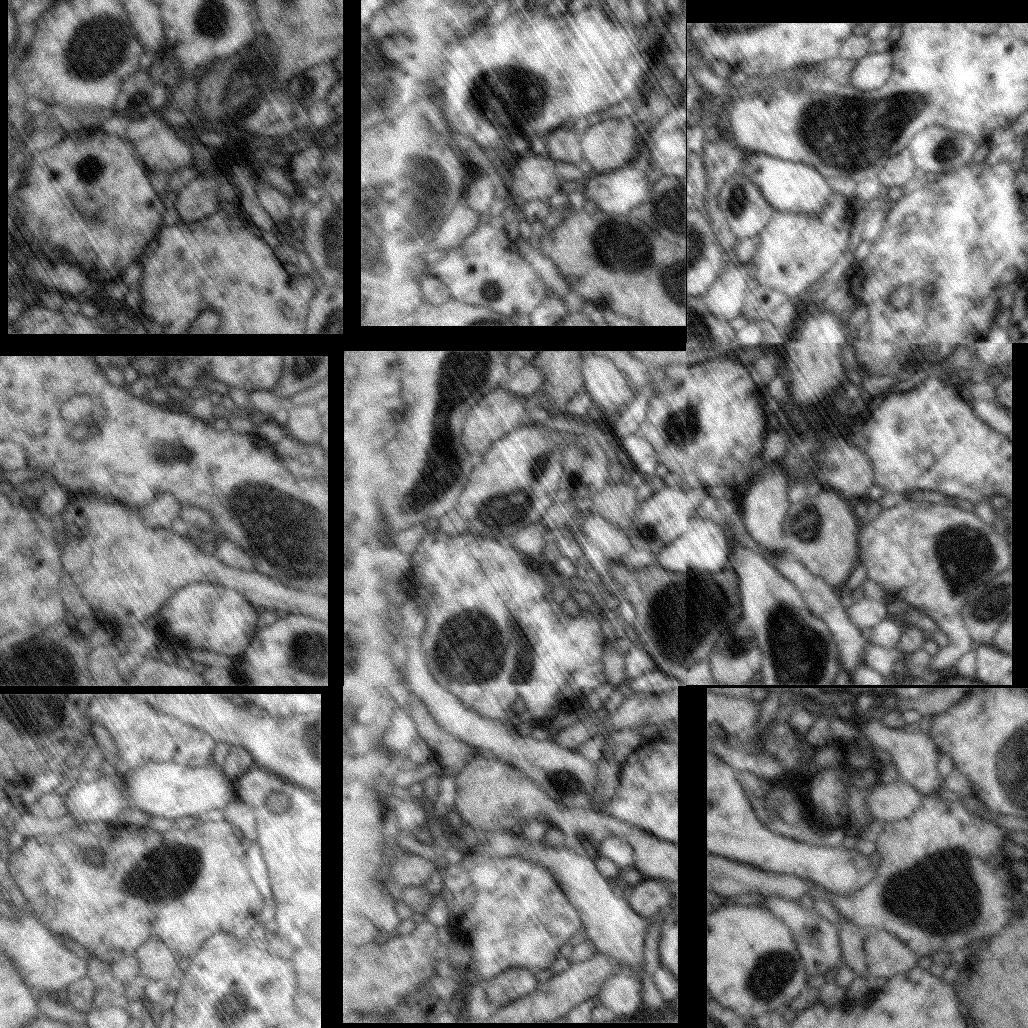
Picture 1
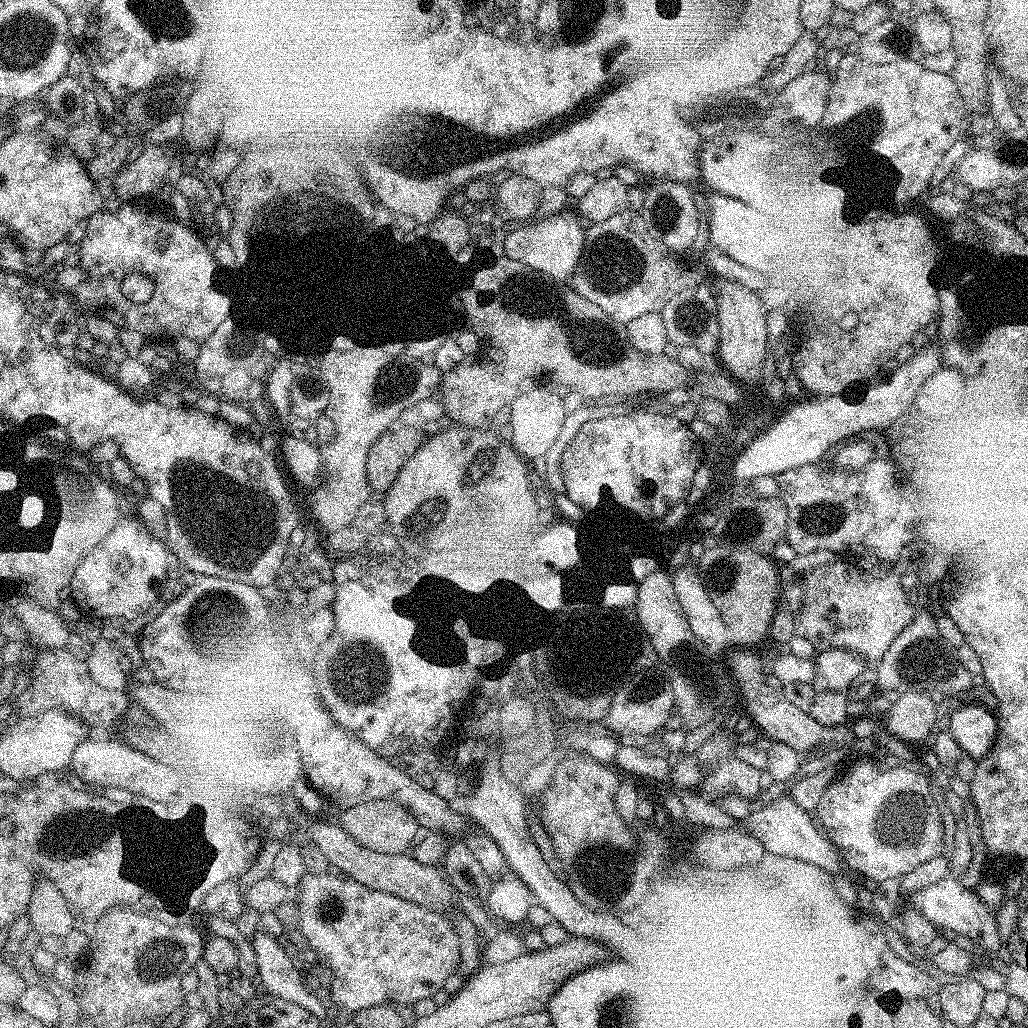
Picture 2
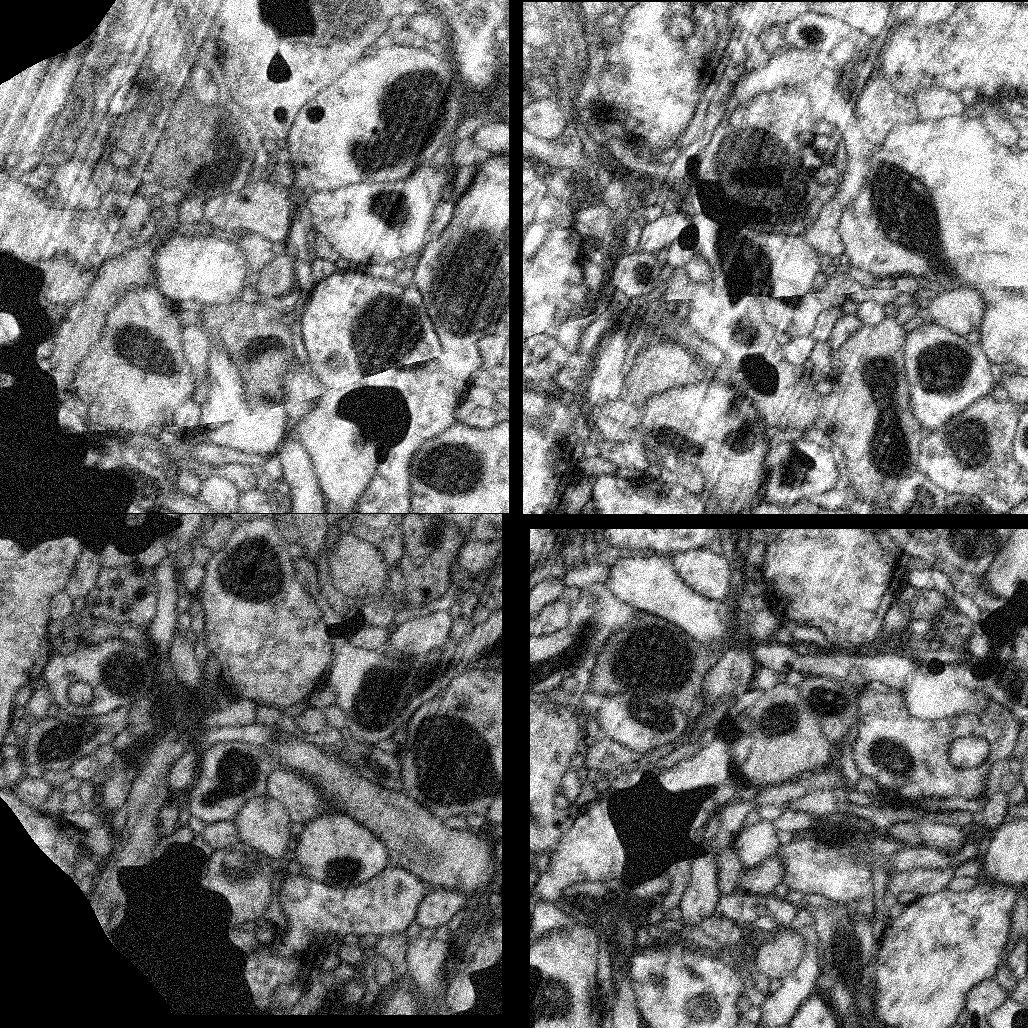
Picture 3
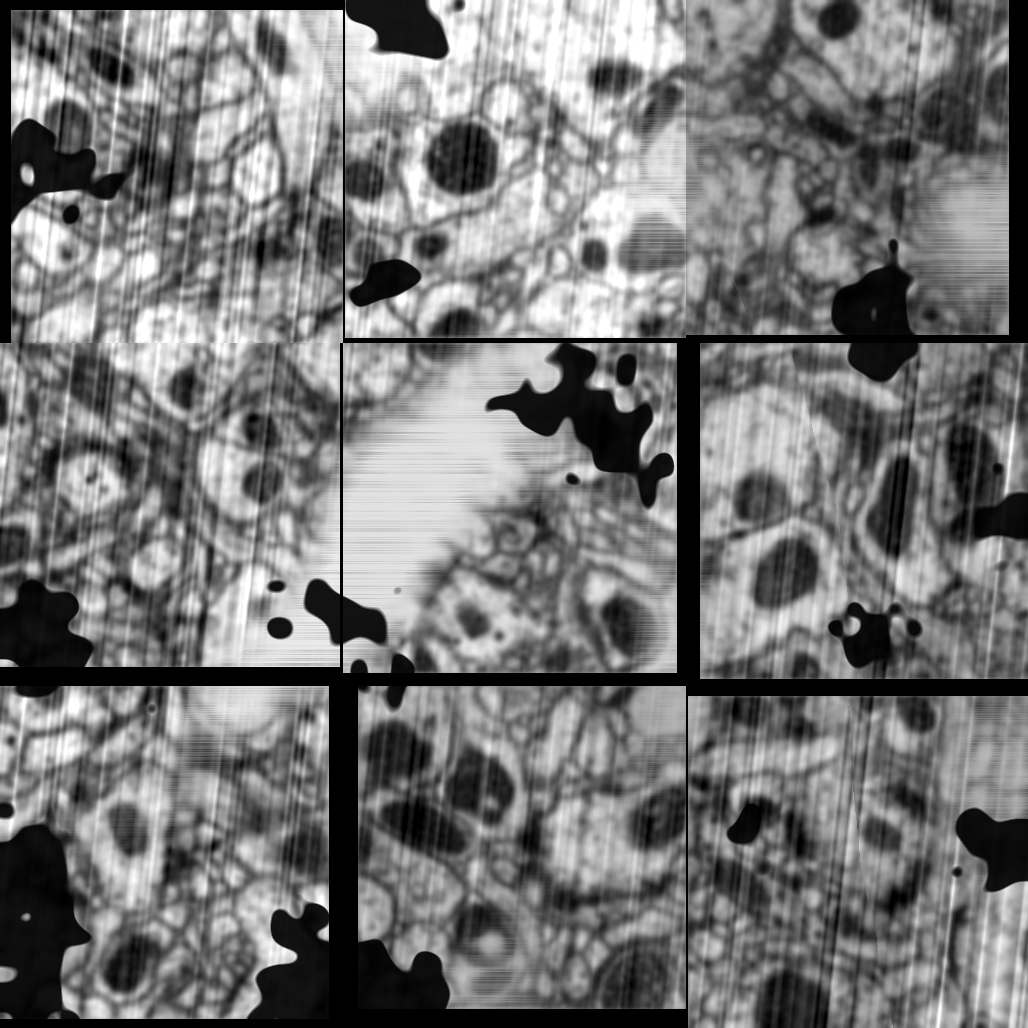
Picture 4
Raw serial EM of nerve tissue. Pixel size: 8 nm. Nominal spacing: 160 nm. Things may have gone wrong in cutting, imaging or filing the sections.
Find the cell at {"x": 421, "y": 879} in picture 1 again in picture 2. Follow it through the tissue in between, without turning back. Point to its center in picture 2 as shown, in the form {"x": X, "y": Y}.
{"x": 267, "y": 896}

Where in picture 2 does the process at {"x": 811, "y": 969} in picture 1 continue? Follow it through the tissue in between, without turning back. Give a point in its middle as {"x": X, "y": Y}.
{"x": 499, "y": 806}

